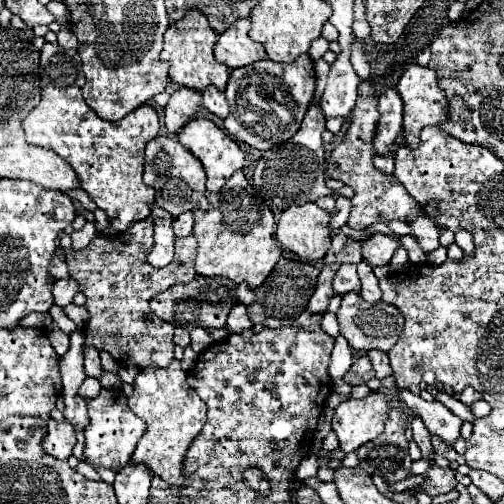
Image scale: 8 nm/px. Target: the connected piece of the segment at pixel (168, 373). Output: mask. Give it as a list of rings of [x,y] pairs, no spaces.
[[[178,361],[168,367],[146,367],[134,379],[134,391],[128,397],[128,407],[146,423],[146,433],[138,441],[138,447],[130,463],[146,465],[154,475],[164,479],[172,487],[182,487],[182,461],[184,451],[206,423],[206,403],[186,383],[186,373]]]

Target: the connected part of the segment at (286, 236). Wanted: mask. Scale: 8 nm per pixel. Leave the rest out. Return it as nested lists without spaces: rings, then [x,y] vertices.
[[[316,203],[290,205],[282,211],[276,227],[276,239],[302,261],[314,263],[322,259],[330,247],[328,221],[328,211],[320,209]]]

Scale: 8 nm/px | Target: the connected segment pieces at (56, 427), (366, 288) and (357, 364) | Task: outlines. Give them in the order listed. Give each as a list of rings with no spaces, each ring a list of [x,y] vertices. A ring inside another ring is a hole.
[[[50,419],[48,433],[42,445],[48,455],[66,461],[72,455],[72,449],[76,445],[76,431],[68,423],[56,423]]]
[[[366,261],[358,263],[358,275],[360,275],[360,281],[362,281],[360,297],[368,303],[380,303],[382,301],[382,291],[378,287],[378,279],[374,277],[372,267]]]
[[[362,355],[362,357],[358,357],[358,359],[352,363],[352,367],[350,367],[350,371],[346,373],[344,379],[346,379],[350,385],[362,385],[362,383],[370,381],[372,377],[374,377],[372,363],[370,363],[370,359],[368,359],[366,355]]]

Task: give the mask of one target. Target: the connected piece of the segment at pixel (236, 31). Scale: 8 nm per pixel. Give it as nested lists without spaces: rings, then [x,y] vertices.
[[[250,19],[234,21],[230,29],[220,33],[214,45],[216,61],[228,65],[230,69],[236,69],[266,59],[264,47],[260,43],[254,43],[248,37],[248,33],[250,33]]]

